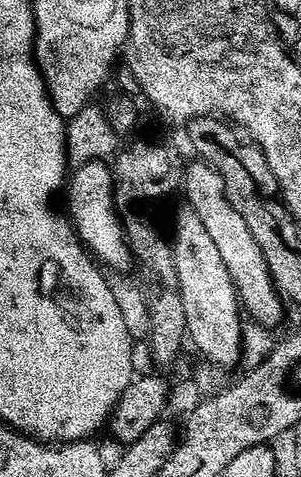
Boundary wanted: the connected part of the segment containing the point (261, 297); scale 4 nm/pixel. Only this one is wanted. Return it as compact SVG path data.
M194 159L186 162L181 182L181 193L187 196L186 204L197 213L206 233L214 240L222 262L228 268L229 275L238 293L240 306L246 316L254 324L272 327L283 317L284 298L275 286L269 267L265 263L265 255L261 255L261 247L257 247L257 239L249 232L249 223L241 219L241 214L235 210L233 203L225 195L225 182L221 175L205 160Z

